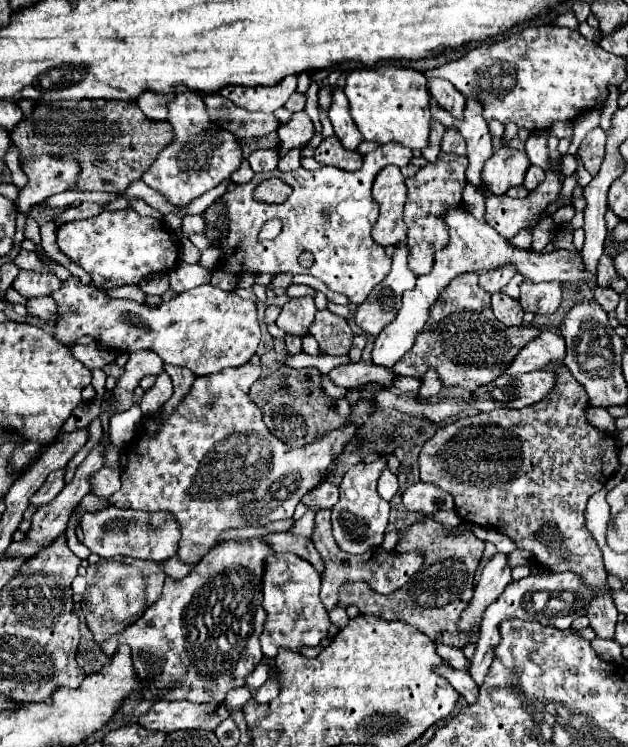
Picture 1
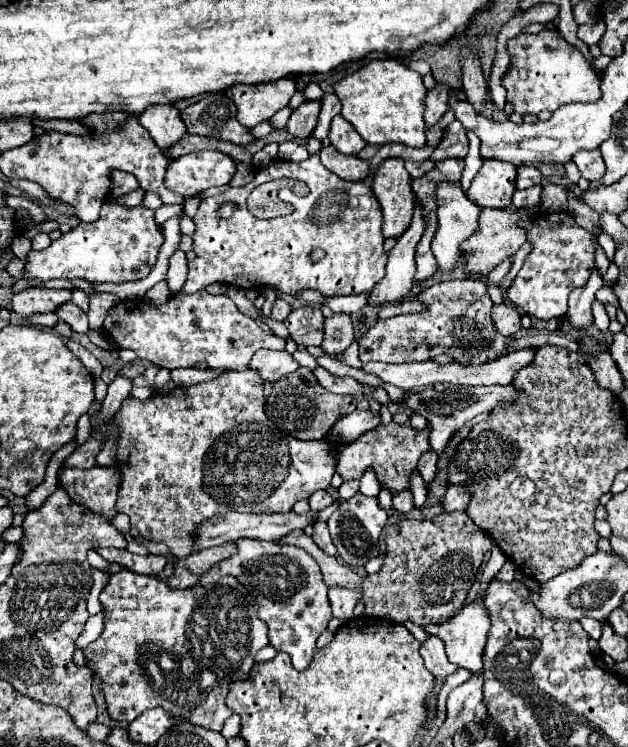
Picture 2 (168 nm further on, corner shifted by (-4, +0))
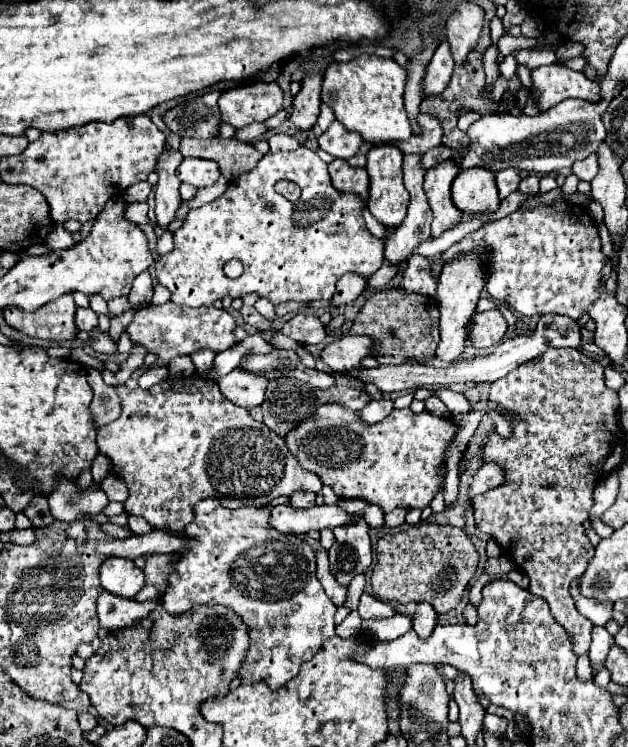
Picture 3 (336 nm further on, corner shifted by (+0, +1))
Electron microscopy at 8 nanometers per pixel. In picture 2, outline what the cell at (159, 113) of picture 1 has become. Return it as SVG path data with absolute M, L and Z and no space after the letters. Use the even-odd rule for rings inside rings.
M154 104L148 106L140 116L140 124L150 132L160 150L172 146L184 132L186 124L182 122L180 110L174 104Z

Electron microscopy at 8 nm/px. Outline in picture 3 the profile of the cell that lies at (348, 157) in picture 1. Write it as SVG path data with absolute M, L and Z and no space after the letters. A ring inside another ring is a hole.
M336 159L330 163L330 177L332 185L342 193L354 193L360 199L368 197L368 173L364 169L354 169L346 161Z

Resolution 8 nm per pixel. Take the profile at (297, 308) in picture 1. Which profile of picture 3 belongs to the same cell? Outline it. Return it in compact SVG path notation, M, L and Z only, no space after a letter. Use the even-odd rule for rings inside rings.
M298 313L282 325L282 333L304 345L320 345L326 339L326 329L314 313Z

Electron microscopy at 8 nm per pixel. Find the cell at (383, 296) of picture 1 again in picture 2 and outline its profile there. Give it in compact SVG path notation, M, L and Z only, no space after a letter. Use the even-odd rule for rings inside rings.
M416 204L414 208L414 220L408 226L408 230L396 240L396 246L388 254L388 266L386 266L386 276L378 286L368 296L368 306L372 308L382 308L390 302L400 302L404 300L414 286L414 274L416 274L416 264L414 264L414 250L416 244L422 238L424 232L424 220L422 220L422 210Z

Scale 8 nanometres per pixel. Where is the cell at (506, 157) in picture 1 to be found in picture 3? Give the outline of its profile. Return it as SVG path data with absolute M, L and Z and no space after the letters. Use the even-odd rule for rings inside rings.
M466 169L460 171L452 183L452 201L464 213L486 213L494 211L500 205L498 189L494 189L494 173L488 169Z

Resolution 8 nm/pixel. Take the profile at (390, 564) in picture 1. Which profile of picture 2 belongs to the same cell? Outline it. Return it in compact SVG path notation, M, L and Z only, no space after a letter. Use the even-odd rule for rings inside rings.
M316 522L316 524L314 524L314 534L312 534L312 538L314 538L314 542L322 548L324 554L328 554L328 556L338 556L336 548L334 548L334 544L332 544L332 538L330 538L330 532L328 532L326 522Z

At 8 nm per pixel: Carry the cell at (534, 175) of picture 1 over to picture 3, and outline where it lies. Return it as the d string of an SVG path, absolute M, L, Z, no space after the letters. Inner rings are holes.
M502 169L496 173L496 187L502 199L508 197L512 191L516 191L518 183L520 183L520 175L516 169Z

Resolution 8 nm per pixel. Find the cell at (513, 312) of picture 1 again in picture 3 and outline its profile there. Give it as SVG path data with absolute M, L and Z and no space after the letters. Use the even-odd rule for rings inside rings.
M498 309L476 313L472 319L472 329L468 339L474 349L486 349L502 341L502 337L506 335L506 329L508 329L508 323Z

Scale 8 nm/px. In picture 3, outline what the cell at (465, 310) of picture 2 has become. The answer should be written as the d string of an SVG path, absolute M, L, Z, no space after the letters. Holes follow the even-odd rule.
M344 335L342 339L336 339L328 343L320 351L320 359L336 373L342 369L352 369L354 365L360 365L362 357L370 357L372 339L362 335Z

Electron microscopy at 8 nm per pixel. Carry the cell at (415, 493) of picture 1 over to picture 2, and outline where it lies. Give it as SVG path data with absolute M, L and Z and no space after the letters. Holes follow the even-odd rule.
M448 486L446 494L440 502L440 506L444 508L444 512L452 512L452 510L466 510L466 502L468 502L468 490L464 490L462 486Z

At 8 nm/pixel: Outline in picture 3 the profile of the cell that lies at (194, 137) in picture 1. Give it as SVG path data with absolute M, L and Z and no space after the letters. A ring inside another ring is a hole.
M186 157L178 167L178 179L182 183L190 183L194 187L208 187L214 185L220 177L220 169L214 161L208 159L194 159Z

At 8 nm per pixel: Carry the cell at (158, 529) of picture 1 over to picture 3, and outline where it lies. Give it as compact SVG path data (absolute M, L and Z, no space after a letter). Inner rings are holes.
M110 557L102 563L100 581L108 593L132 599L144 587L144 571L132 561Z

